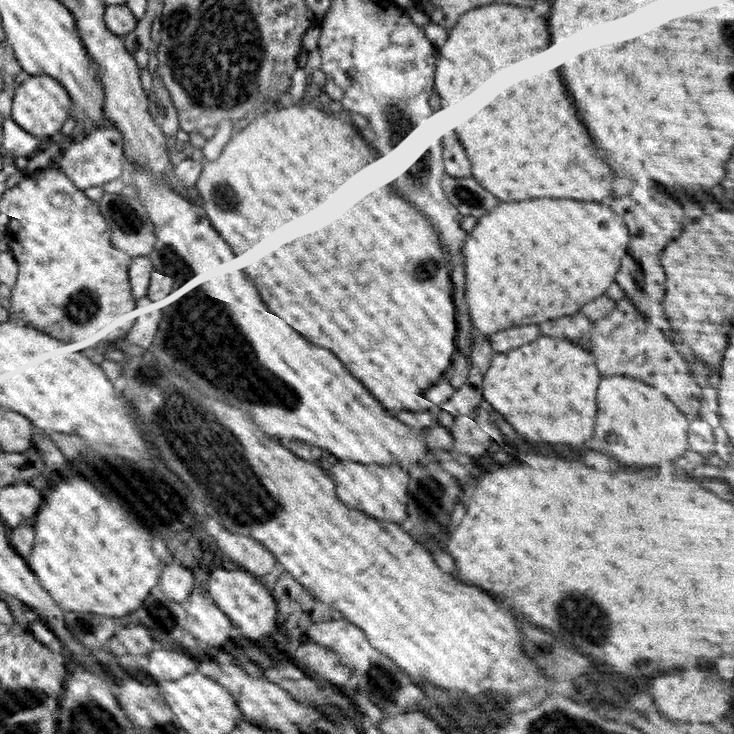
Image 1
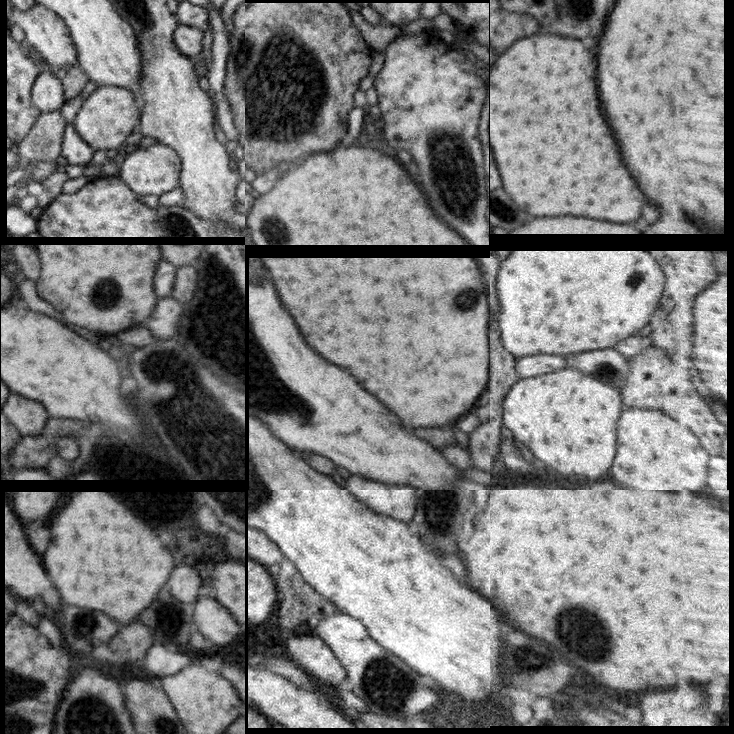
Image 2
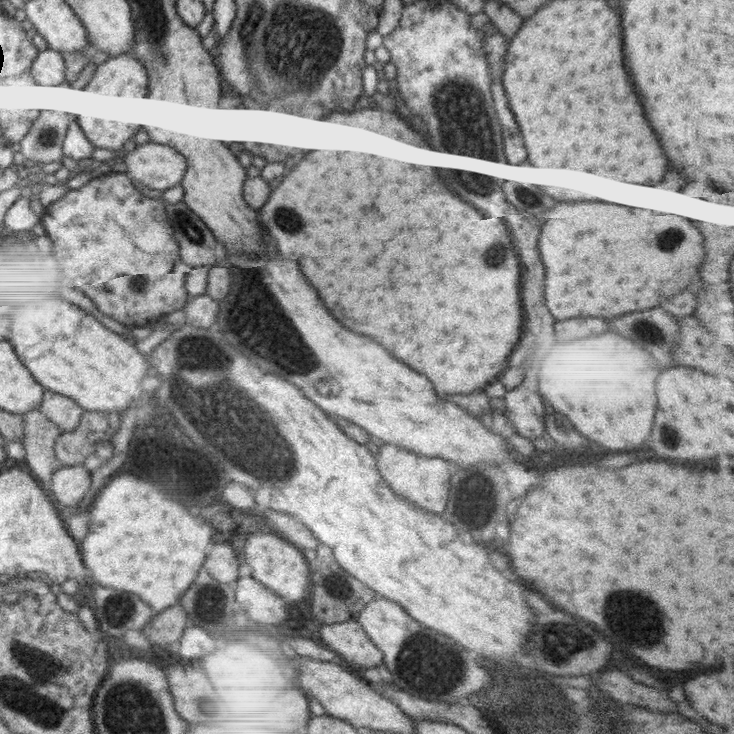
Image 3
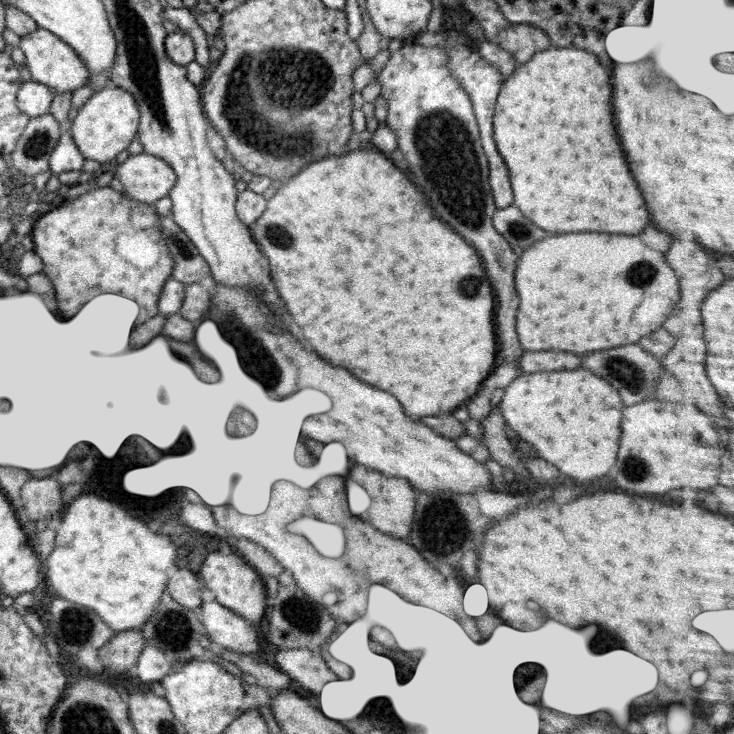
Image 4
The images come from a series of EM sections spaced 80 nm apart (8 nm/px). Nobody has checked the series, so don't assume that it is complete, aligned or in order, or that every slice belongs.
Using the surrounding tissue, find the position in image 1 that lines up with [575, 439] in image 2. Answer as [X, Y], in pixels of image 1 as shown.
[556, 412]

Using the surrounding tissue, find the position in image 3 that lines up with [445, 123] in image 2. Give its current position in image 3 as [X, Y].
[457, 82]

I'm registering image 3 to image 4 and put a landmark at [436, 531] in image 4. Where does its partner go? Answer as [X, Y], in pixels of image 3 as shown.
[472, 511]

